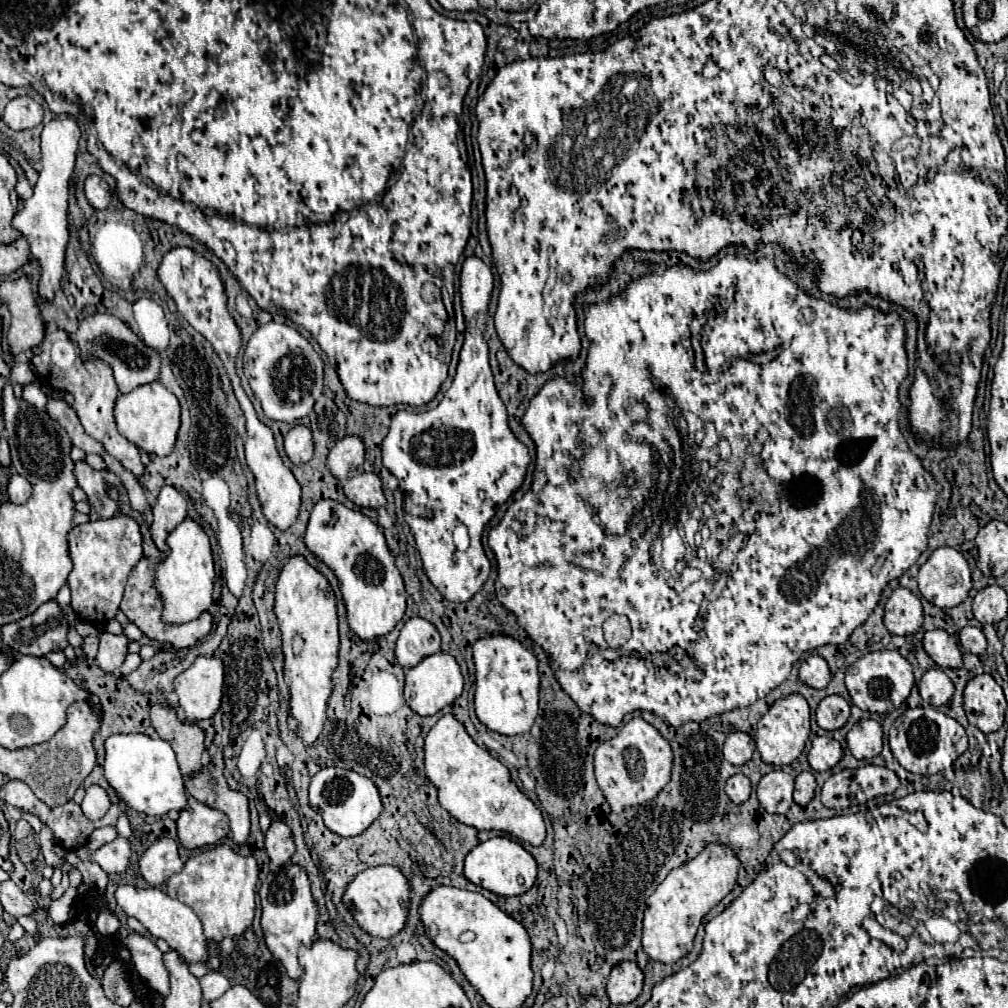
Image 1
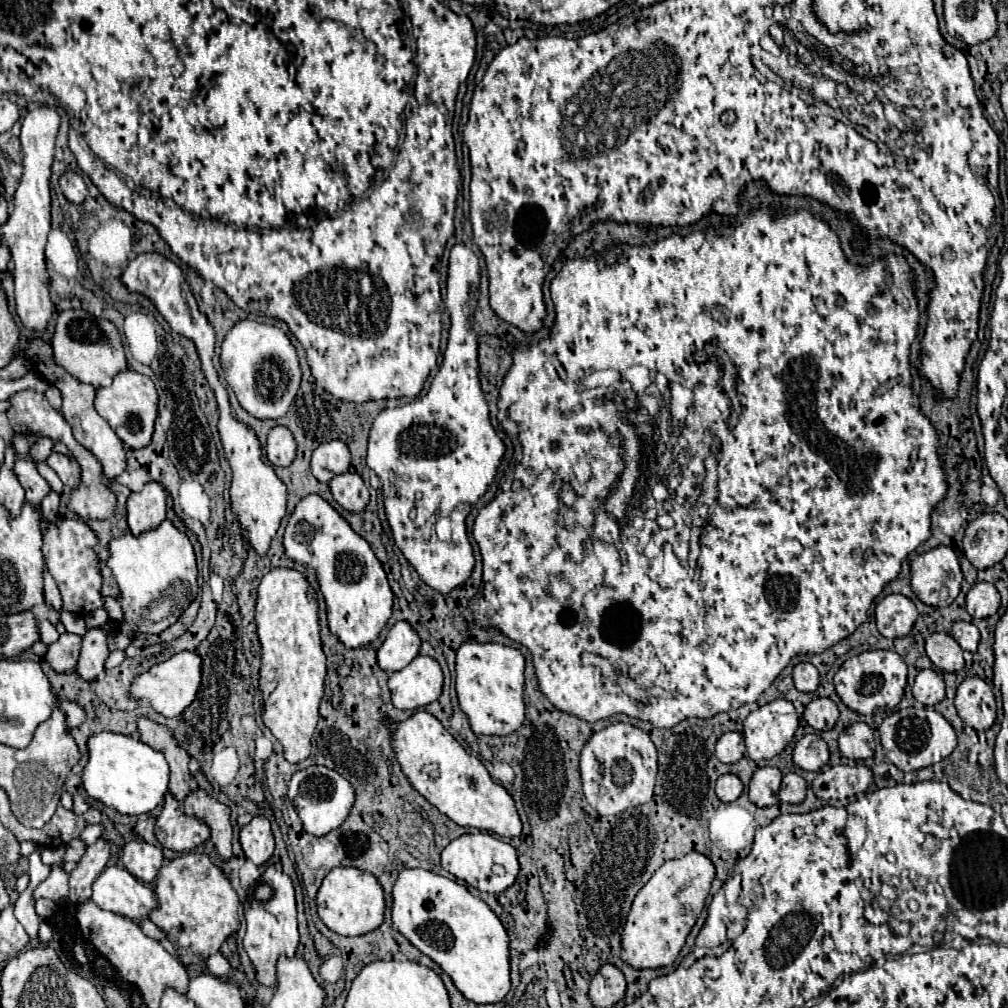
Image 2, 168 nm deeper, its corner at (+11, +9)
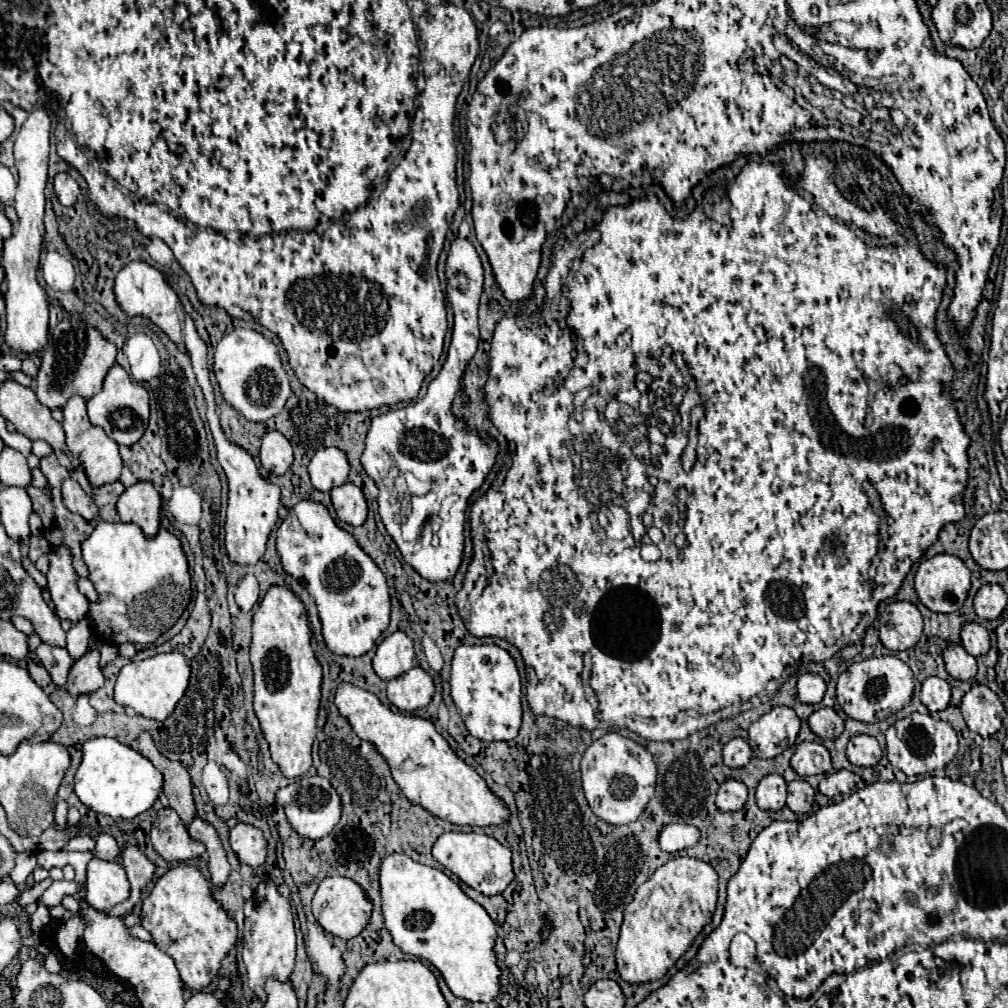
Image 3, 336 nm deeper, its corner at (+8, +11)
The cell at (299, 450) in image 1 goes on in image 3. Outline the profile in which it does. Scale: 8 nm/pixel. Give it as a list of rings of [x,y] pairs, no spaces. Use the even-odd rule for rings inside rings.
[[[267,432],[261,440],[261,464],[265,470],[285,474],[293,464],[293,446],[281,432]]]

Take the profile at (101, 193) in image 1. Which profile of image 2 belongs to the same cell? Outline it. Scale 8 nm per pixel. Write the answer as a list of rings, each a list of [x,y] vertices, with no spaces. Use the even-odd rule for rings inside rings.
[[[64,172],[60,176],[60,190],[66,196],[66,200],[72,204],[82,204],[88,192],[82,176],[76,172]]]

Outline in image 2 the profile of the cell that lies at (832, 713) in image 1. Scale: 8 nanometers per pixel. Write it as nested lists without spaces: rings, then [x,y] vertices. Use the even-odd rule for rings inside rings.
[[[816,698],[806,706],[804,720],[814,730],[832,730],[838,720],[838,708],[830,698]]]

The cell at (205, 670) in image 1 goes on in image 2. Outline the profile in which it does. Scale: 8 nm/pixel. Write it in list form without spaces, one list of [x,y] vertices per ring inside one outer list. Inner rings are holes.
[[[178,652],[166,662],[154,664],[150,670],[138,674],[130,682],[130,698],[132,700],[146,700],[158,714],[166,718],[176,718],[180,716],[196,698],[198,686],[200,686],[200,656],[196,652]]]

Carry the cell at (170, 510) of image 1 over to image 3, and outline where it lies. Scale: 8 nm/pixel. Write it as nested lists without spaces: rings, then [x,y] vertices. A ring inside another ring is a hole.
[[[137,482],[119,496],[117,512],[121,522],[135,522],[141,526],[145,536],[153,538],[159,530],[161,520],[161,494],[153,484]]]

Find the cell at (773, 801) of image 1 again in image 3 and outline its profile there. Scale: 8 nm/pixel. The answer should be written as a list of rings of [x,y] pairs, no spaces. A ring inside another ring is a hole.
[[[767,774],[761,778],[755,792],[759,808],[779,810],[785,806],[785,798],[787,798],[787,782],[781,774]]]

